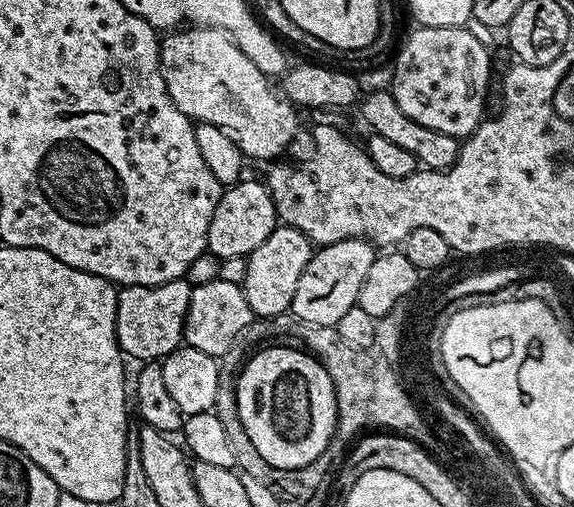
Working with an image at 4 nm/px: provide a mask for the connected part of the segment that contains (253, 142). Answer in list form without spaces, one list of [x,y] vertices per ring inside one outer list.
[[[178,28],[167,33],[160,42],[162,48],[162,75],[168,88],[168,96],[195,123],[216,124],[236,135],[237,141],[254,158],[274,158],[290,146],[298,134],[299,107],[289,102],[274,86],[271,79],[234,43],[225,30],[213,28]]]

